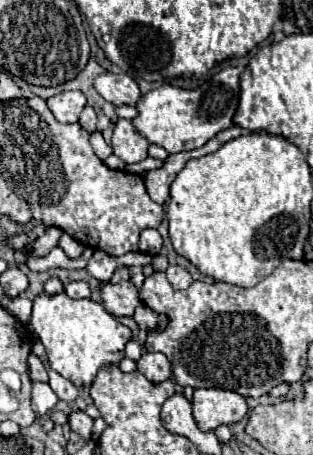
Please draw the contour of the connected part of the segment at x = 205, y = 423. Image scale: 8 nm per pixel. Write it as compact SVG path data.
M195 389L193 417L203 431L213 431L219 425L231 425L245 417L245 397L227 389Z

